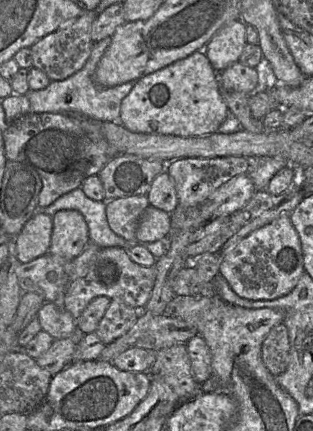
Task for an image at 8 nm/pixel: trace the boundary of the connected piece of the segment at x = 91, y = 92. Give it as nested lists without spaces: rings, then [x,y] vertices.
[[[110,37],[95,42],[85,65],[70,77],[64,80],[51,81],[45,89],[29,90],[25,96],[30,102],[30,112],[61,113],[69,116],[87,116],[100,121],[119,122],[121,102],[130,93],[137,81],[129,81],[115,87],[102,87],[93,81],[96,67],[110,43]]]

